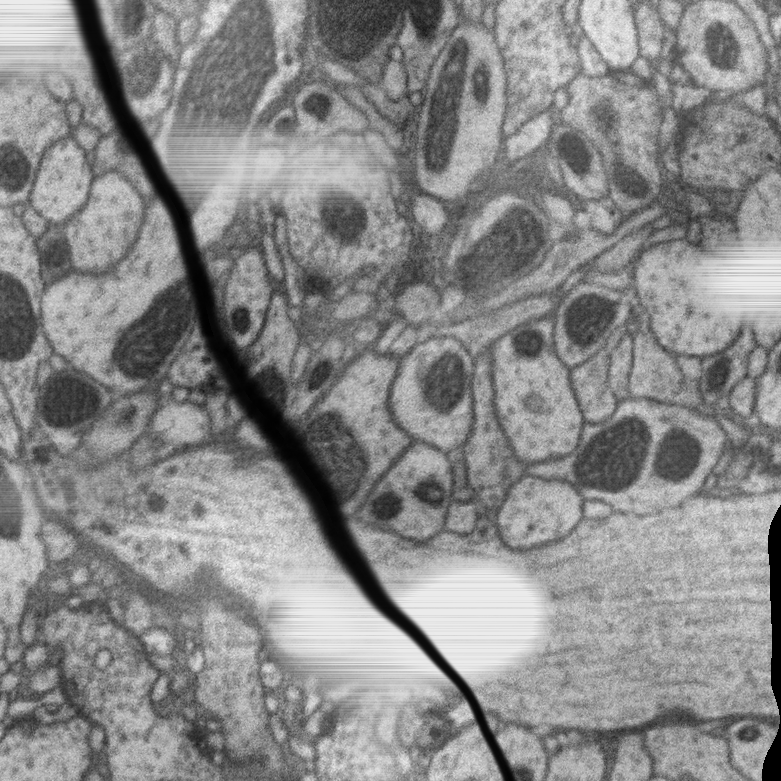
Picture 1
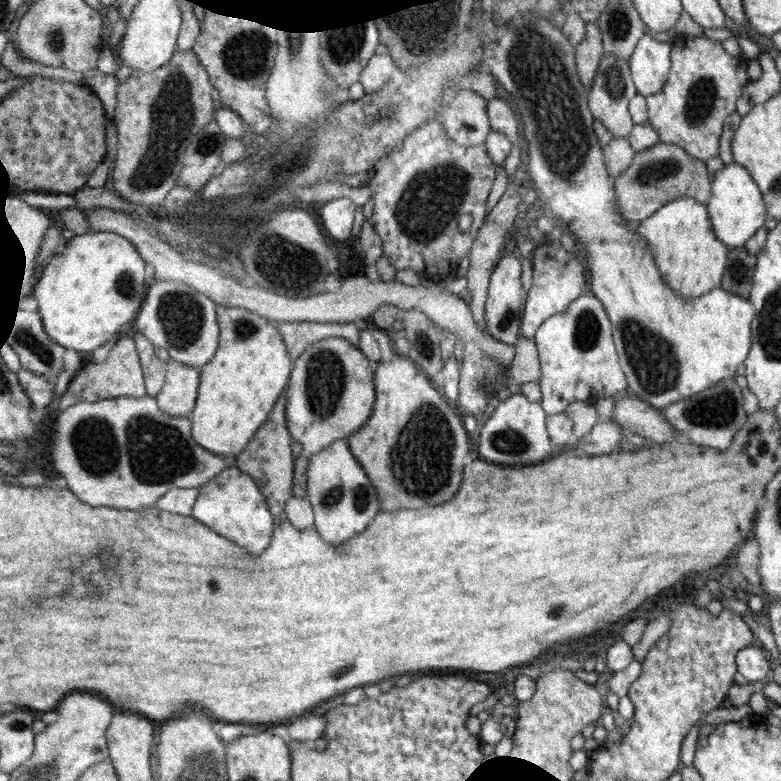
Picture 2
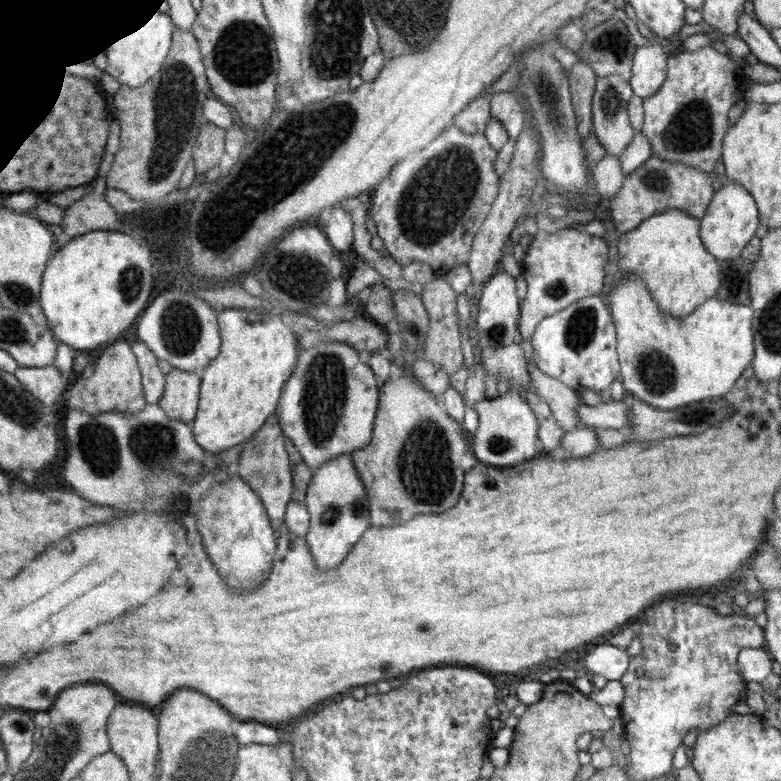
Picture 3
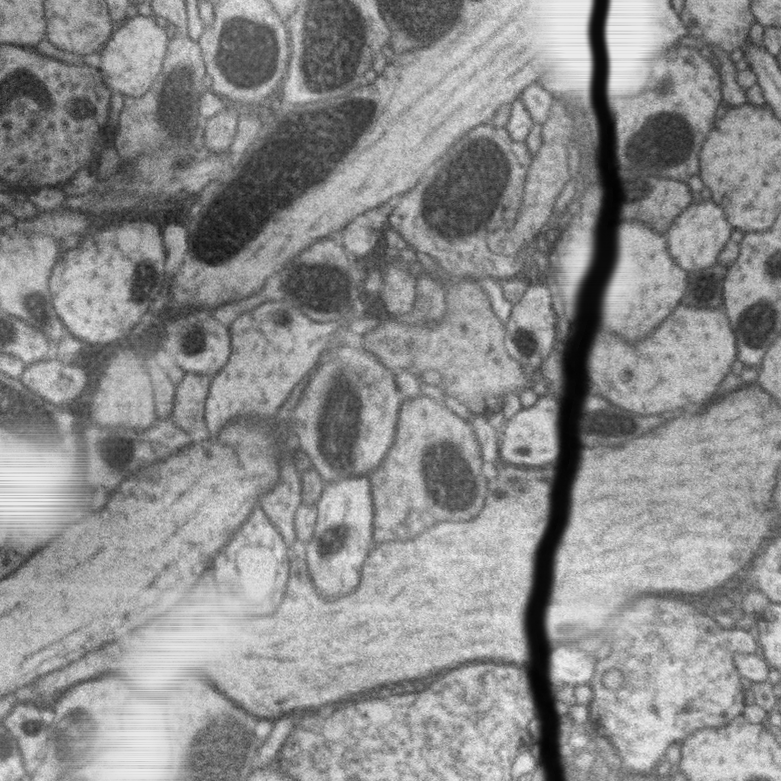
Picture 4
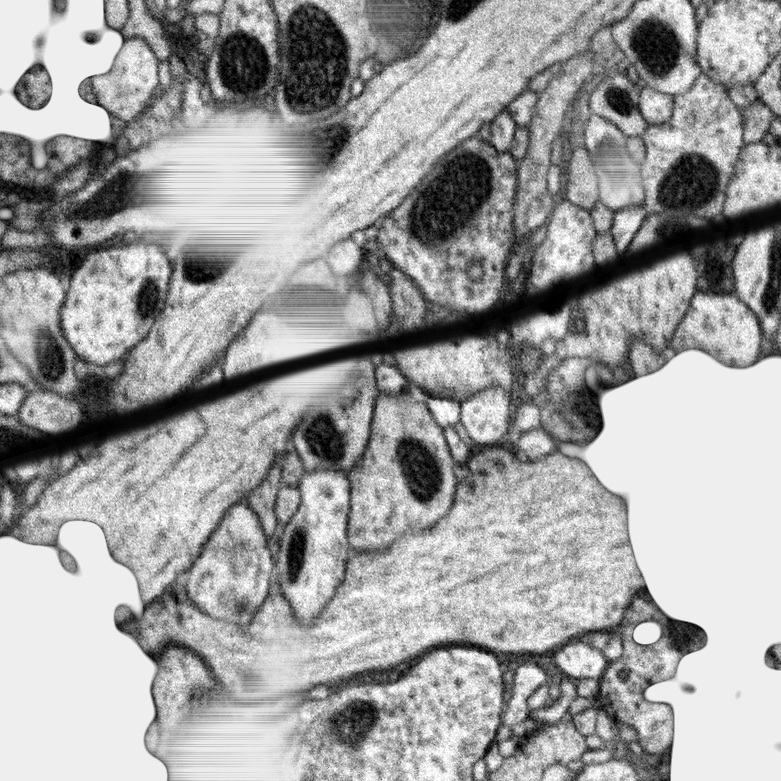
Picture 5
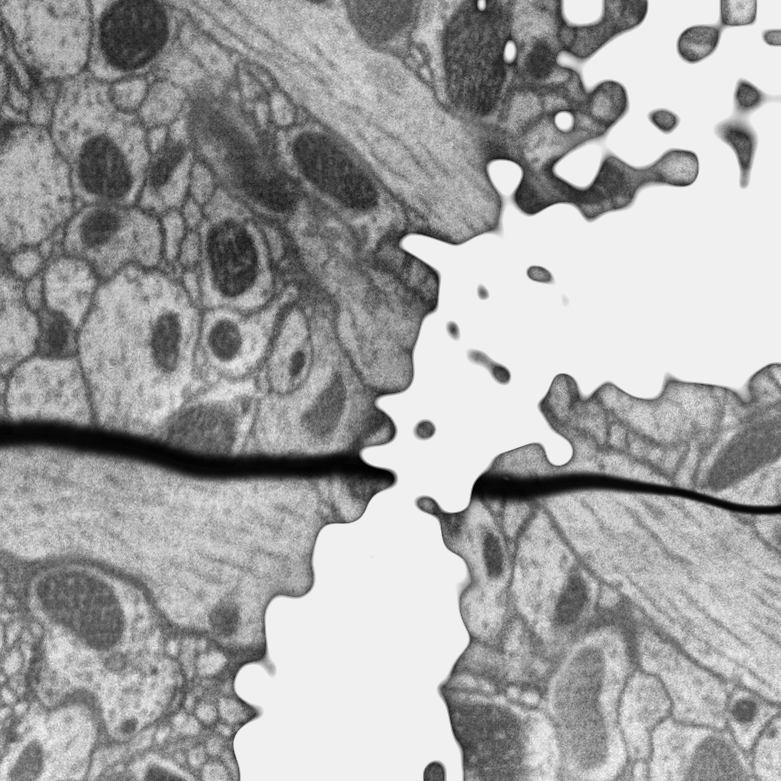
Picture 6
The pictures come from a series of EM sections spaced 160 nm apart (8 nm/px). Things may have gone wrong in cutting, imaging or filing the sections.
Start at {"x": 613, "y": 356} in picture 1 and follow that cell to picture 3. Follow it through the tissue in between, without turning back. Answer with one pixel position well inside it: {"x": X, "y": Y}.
{"x": 152, "y": 380}

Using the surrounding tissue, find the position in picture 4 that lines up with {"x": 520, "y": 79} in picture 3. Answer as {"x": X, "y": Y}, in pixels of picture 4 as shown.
{"x": 543, "y": 80}

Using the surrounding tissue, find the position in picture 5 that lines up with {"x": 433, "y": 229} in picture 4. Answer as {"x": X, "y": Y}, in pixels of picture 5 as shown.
{"x": 416, "y": 250}

